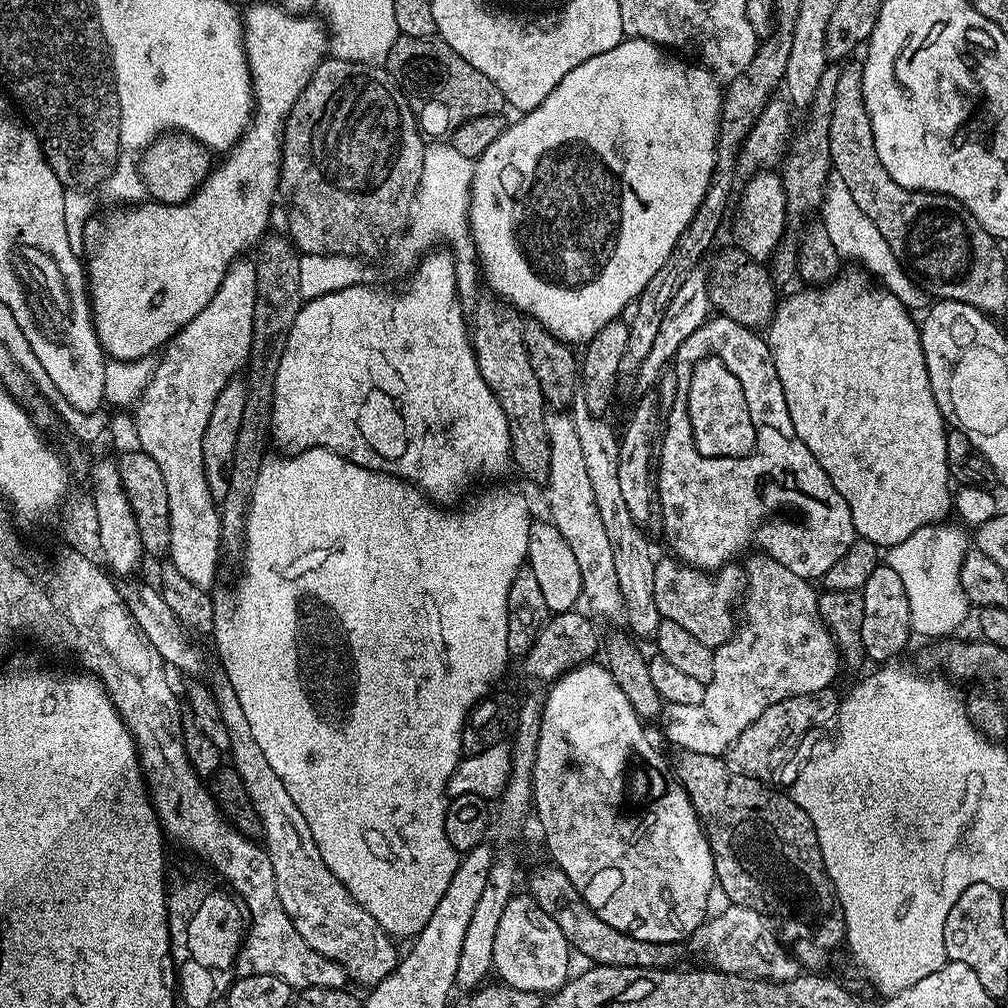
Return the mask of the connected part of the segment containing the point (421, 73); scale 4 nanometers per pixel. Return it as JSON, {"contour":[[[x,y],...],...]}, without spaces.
{"contour":[[[397,36],[386,61],[386,71],[407,98],[412,112],[416,115],[416,123],[421,133],[428,138],[447,137],[455,128],[462,126],[462,122],[470,118],[494,116],[503,113],[506,108],[502,90],[498,90],[495,82],[486,78],[482,70],[474,70],[474,66],[470,66],[470,62],[466,62],[462,54],[454,54],[454,50],[450,50],[450,46],[446,46],[446,42],[439,38]]]}

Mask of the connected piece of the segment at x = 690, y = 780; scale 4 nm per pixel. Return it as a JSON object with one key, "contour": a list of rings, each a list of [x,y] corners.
{"contour":[[[681,751],[679,755],[676,760],[676,768],[681,776],[679,779],[690,794],[692,805],[708,833],[719,891],[724,891],[731,903],[757,908],[773,921],[781,920],[782,923],[789,924],[782,936],[790,945],[791,955],[805,969],[827,969],[824,967],[831,962],[836,947],[843,945],[846,940],[844,911],[828,877],[814,822],[808,817],[806,810],[802,810],[802,806],[798,806],[798,802],[794,802],[787,791],[775,792],[768,788],[772,786],[765,781],[743,776],[727,759],[686,751]]]}

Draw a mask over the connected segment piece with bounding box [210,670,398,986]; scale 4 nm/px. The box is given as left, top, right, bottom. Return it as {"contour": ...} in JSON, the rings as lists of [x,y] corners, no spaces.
{"contour":[[[216,670],[210,681],[214,698],[218,702],[218,710],[222,710],[222,722],[226,722],[226,730],[230,734],[231,767],[242,778],[246,786],[246,794],[252,799],[254,810],[260,819],[262,844],[270,858],[270,866],[274,866],[274,878],[278,898],[282,902],[282,910],[290,918],[294,930],[318,954],[328,960],[341,964],[349,981],[357,980],[360,984],[375,986],[393,972],[398,963],[398,951],[393,937],[374,922],[374,918],[334,878],[330,866],[322,862],[322,854],[318,854],[318,842],[310,834],[310,826],[306,826],[306,818],[302,818],[302,810],[294,806],[294,798],[290,798],[286,786],[282,786],[282,778],[274,774],[270,762],[266,762],[266,754],[262,754],[258,742],[254,742],[254,734],[250,734],[250,722],[246,722],[246,714],[238,702],[238,694],[234,694],[234,686],[230,686],[230,678],[222,670]]]}

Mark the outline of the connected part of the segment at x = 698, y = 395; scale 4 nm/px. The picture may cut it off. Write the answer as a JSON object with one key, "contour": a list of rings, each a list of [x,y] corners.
{"contour":[[[727,374],[696,376],[690,380],[688,417],[696,448],[710,458],[742,458],[756,450],[756,431],[742,394],[742,382]]]}

